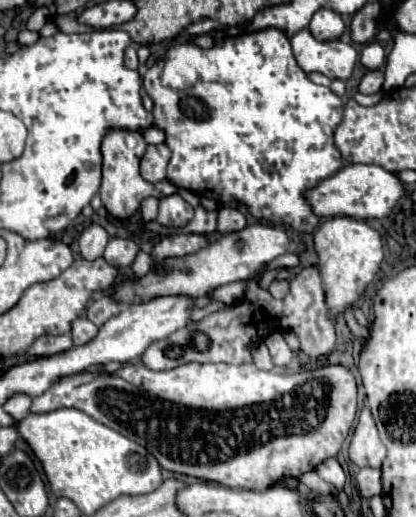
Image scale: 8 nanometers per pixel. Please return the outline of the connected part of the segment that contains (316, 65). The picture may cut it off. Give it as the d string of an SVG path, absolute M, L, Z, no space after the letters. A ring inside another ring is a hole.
M308 29L298 31L292 39L294 57L304 73L318 71L330 79L346 81L352 75L358 53L342 41L318 41Z

